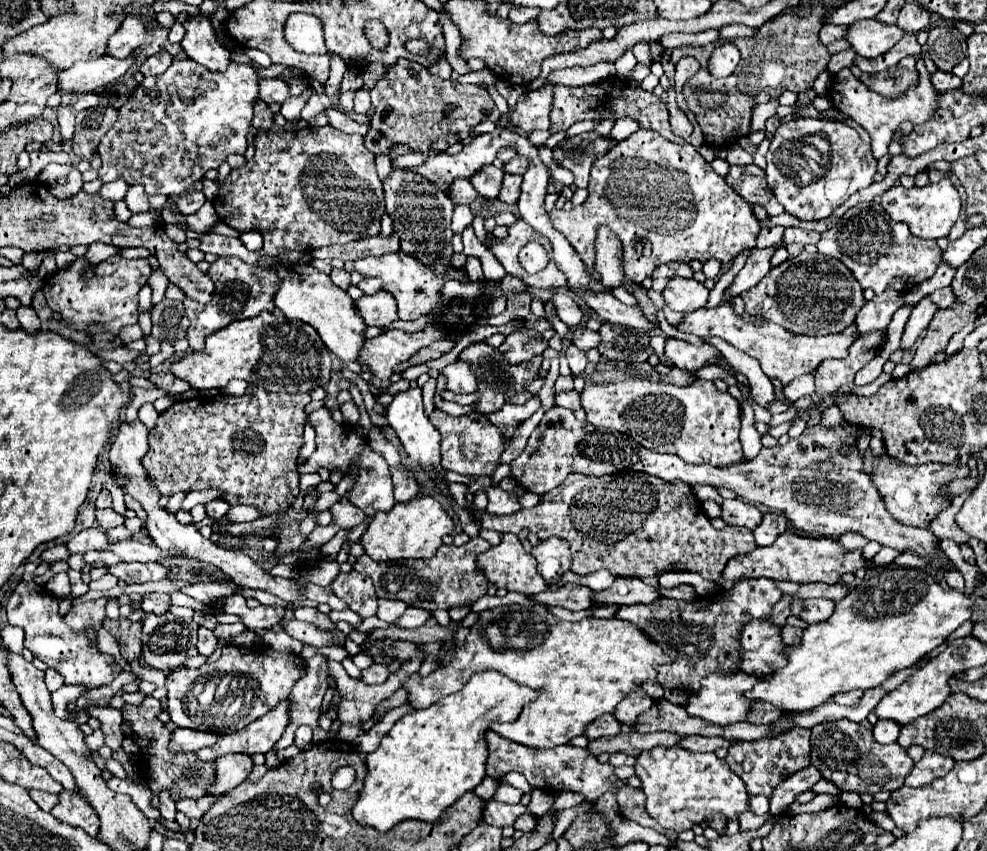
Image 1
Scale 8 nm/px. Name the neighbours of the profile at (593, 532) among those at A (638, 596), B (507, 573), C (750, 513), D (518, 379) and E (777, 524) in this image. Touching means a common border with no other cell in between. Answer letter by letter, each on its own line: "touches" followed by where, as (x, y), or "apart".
A: touches (628, 576)
B: touches (510, 532)
C: touches (740, 526)
D: apart
E: touches (754, 538)

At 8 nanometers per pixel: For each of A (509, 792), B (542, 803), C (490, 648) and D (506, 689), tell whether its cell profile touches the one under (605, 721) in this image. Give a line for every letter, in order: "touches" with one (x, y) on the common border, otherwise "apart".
A: apart
B: apart
C: touches (596, 719)
D: apart

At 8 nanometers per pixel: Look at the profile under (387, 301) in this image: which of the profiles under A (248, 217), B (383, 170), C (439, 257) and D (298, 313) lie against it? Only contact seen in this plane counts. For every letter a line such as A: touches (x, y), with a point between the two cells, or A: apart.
A: apart
B: apart
C: apart
D: touches (360, 314)

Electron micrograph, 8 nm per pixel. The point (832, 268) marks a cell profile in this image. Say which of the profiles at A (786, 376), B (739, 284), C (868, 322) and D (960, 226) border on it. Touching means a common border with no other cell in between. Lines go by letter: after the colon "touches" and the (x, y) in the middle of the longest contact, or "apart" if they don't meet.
A: touches (799, 334)
B: touches (757, 283)
C: touches (858, 311)
D: apart

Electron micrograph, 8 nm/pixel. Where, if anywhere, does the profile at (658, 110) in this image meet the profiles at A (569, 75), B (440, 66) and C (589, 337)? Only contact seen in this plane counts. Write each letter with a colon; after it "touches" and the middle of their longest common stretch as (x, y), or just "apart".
A: touches (577, 86)
B: apart
C: apart

